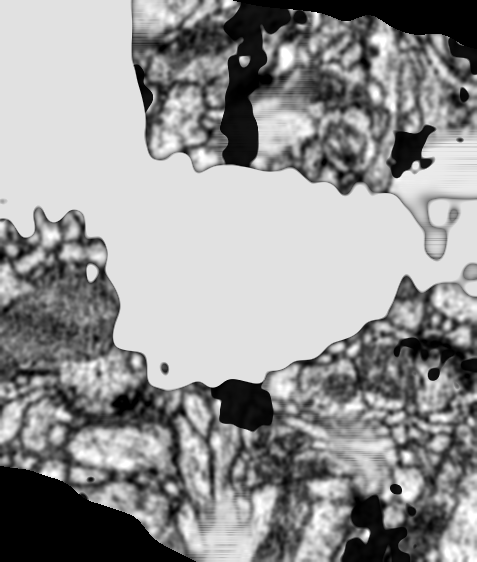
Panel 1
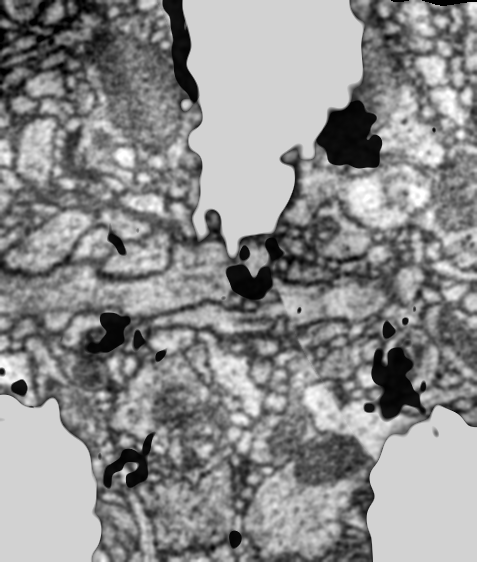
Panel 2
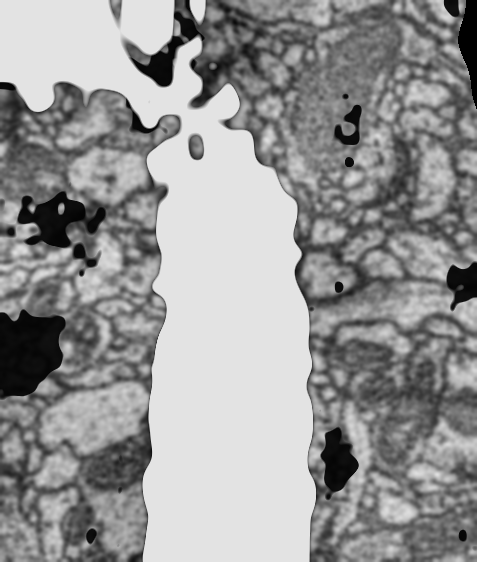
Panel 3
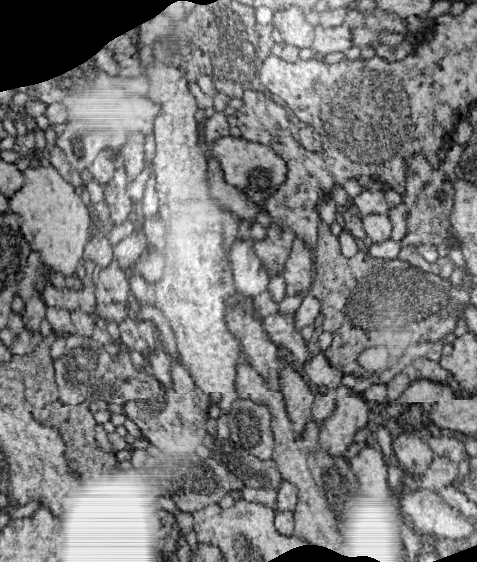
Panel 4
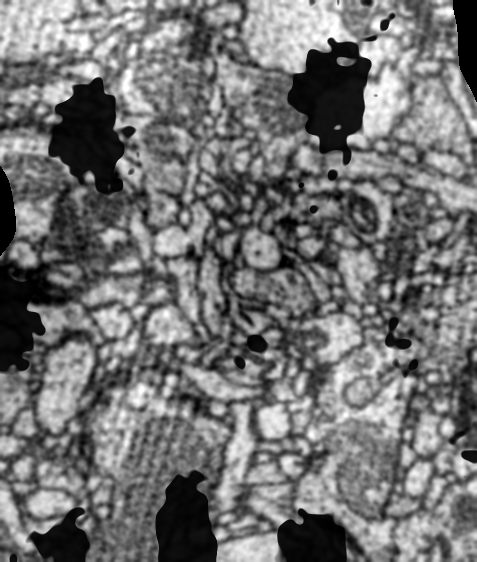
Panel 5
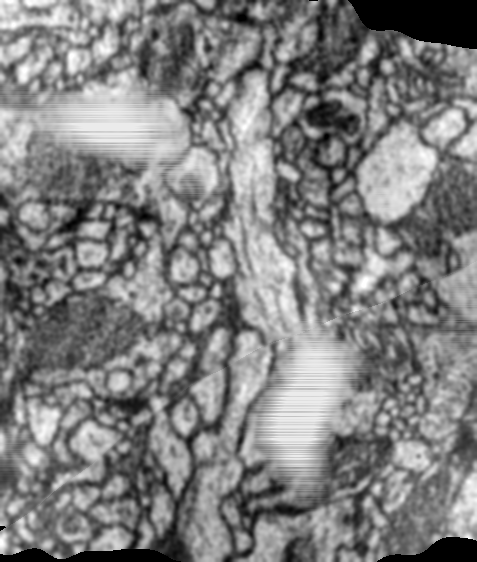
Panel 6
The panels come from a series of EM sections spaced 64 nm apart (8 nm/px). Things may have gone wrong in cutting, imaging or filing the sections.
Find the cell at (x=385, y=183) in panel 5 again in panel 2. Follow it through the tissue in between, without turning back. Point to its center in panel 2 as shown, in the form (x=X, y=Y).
(x=449, y=378)

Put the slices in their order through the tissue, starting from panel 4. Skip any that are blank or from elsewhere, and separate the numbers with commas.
4, 6, 2, 3, 1, 5

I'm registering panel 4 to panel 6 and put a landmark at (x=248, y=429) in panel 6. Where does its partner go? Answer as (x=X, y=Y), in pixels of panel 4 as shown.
(x=268, y=429)

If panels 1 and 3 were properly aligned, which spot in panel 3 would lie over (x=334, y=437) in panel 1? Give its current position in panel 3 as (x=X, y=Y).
(x=357, y=434)

